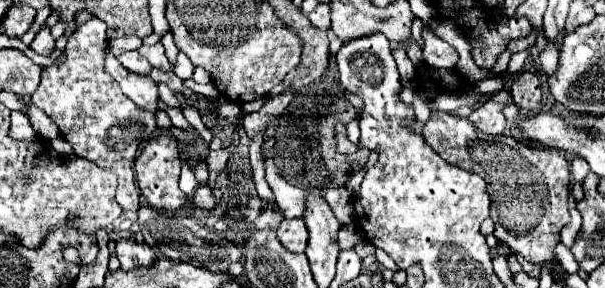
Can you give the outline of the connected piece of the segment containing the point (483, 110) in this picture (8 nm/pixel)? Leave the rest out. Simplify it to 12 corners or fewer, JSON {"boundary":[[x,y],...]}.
{"boundary":[[502,89],[470,115],[490,135],[502,135],[512,93]]}

